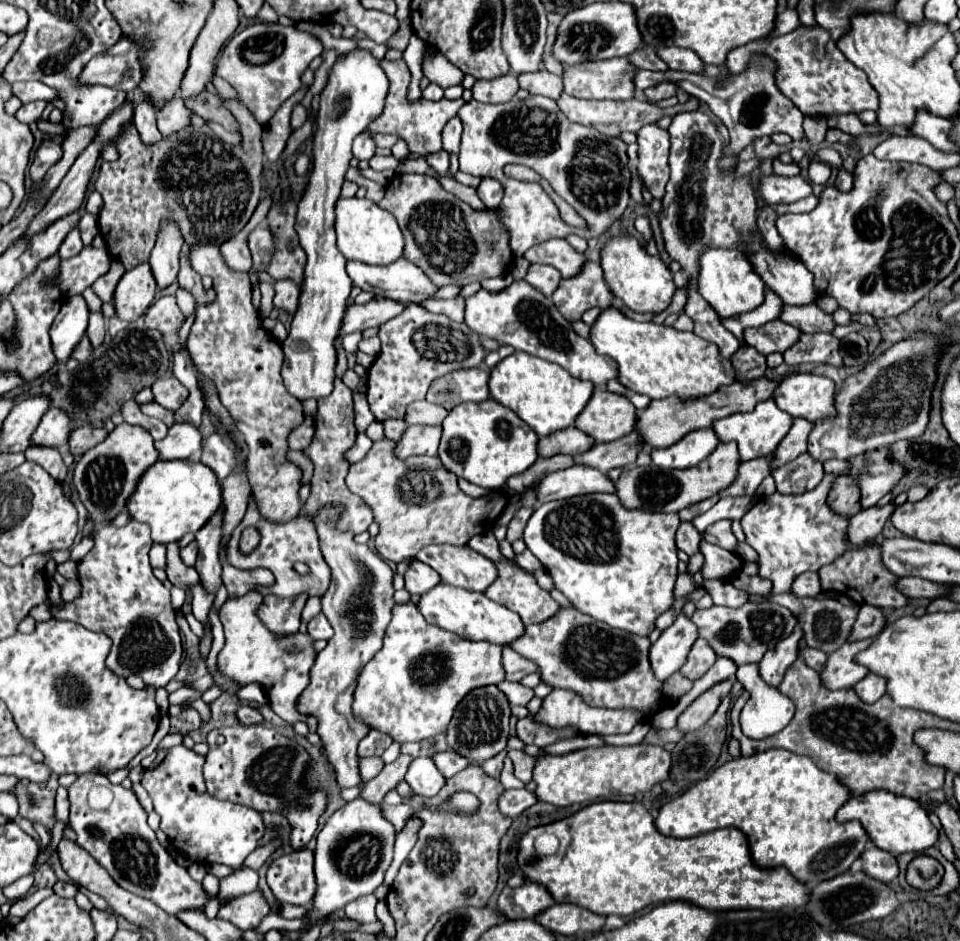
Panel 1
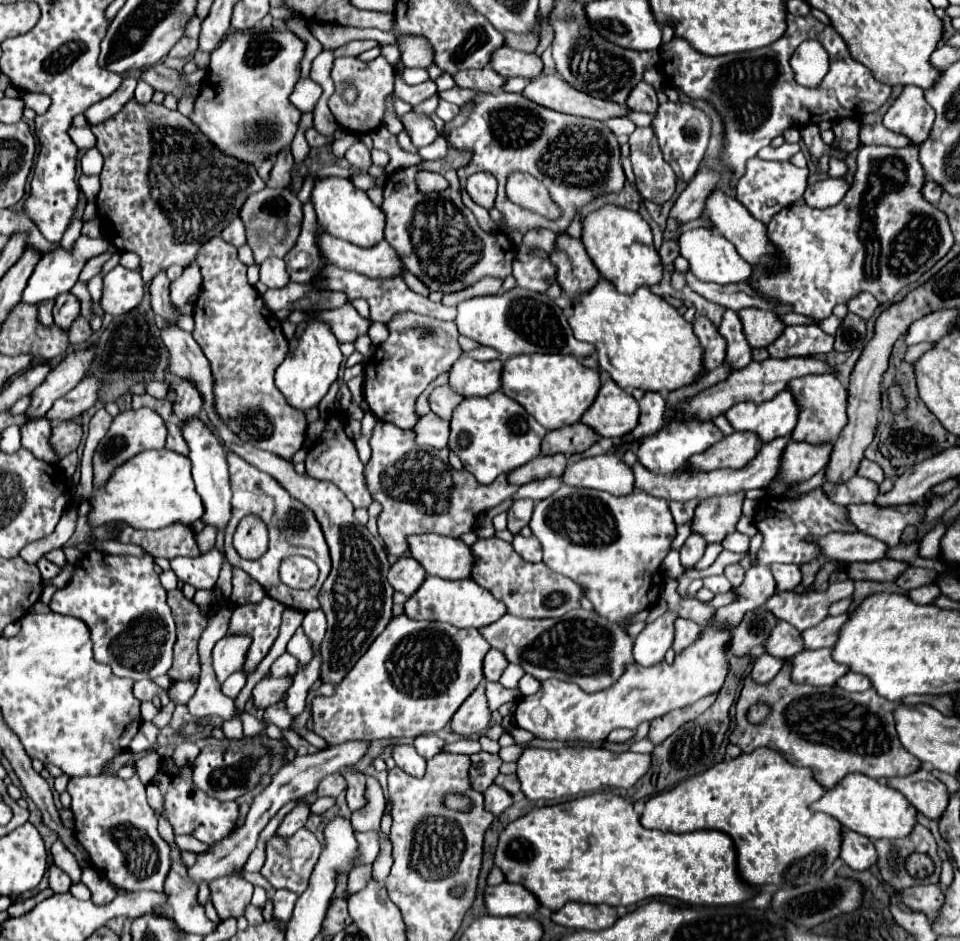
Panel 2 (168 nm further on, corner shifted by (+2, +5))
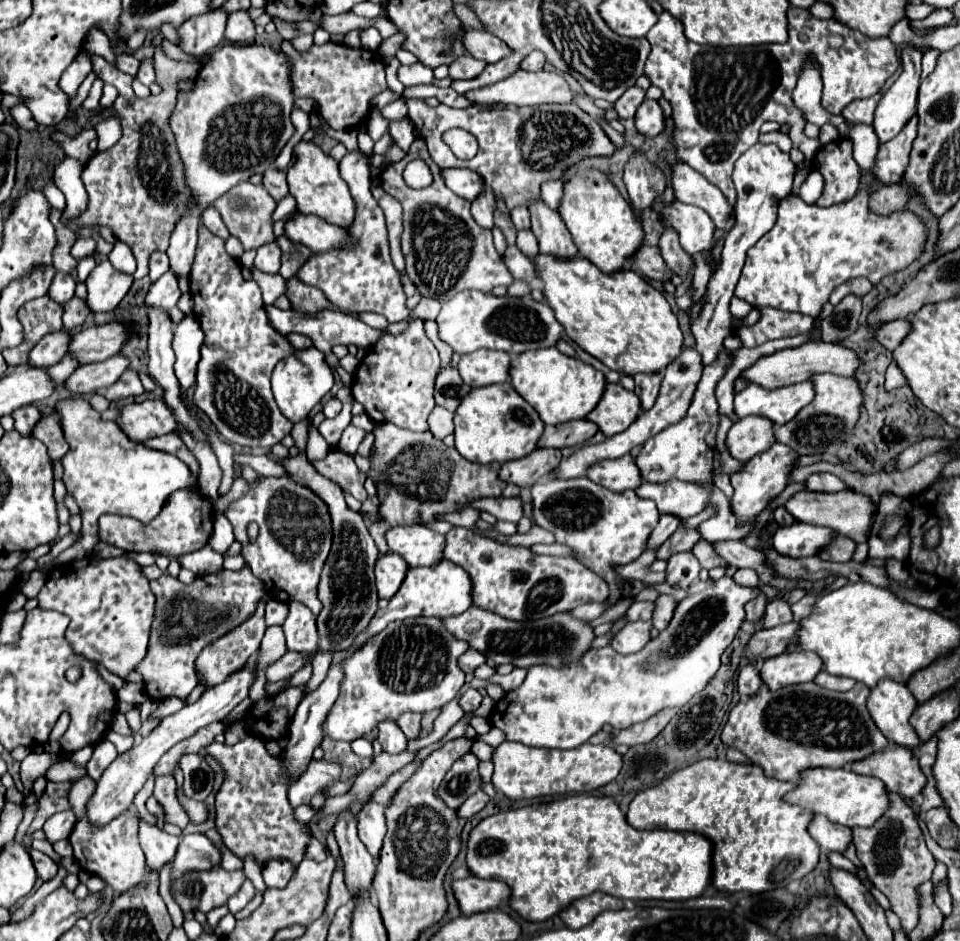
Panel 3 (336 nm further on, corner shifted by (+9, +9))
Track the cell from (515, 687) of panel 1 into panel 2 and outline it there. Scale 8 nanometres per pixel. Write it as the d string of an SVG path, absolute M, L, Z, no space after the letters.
M486 682L486 696L490 710L498 710L502 704L522 700L522 692L518 688L504 688L500 682Z

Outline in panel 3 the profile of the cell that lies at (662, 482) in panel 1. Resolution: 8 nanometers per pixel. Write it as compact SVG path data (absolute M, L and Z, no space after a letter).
M739 418L727 434L727 448L739 462L747 462L755 454L765 452L773 442L773 422L767 418Z

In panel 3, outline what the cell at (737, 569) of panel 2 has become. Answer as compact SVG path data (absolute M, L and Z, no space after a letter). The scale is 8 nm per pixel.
M699 540L693 548L691 548L693 556L699 560L699 564L707 570L711 570L713 566L727 566L725 560L713 550L713 546L707 540Z

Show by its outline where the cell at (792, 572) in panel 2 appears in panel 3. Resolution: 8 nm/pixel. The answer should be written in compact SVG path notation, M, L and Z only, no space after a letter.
M743 540L741 542L711 542L717 550L717 554L721 554L721 558L725 558L725 562L729 566L735 568L753 568L761 582L769 582L773 580L773 570L767 566L765 556L761 552L757 552L755 548L749 548Z

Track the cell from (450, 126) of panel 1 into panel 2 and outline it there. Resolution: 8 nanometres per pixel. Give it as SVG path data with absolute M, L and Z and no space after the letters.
M440 100L440 106L438 106L438 110L436 110L436 116L438 116L438 118L442 118L444 122L452 122L458 114L460 114L460 108L458 108L458 106L452 106L450 102Z

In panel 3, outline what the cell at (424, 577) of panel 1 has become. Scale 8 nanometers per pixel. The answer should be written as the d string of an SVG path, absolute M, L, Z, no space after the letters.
M385 554L377 558L375 566L375 588L379 598L391 598L407 572L407 562L399 554Z

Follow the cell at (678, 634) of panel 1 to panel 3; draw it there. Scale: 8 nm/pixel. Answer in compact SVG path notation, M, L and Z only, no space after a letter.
M629 622L611 638L611 648L619 654L639 652L649 642L651 622Z

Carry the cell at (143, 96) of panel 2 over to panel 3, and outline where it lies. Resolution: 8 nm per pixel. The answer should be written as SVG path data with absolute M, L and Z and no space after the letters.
M143 58L143 60L141 60L141 66L139 66L139 72L137 72L137 78L139 78L145 86L151 86L151 84L155 82L153 58Z

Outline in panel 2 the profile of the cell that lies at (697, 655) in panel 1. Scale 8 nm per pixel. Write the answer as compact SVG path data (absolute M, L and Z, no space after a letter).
M678 618L676 620L676 638L674 638L674 646L672 650L676 654L682 654L688 646L692 646L692 642L696 642L696 638L700 638L702 628L686 618Z

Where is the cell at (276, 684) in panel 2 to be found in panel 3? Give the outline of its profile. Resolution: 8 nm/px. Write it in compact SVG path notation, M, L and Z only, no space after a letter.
M285 652L283 658L279 658L277 662L273 662L271 666L267 666L265 676L269 682L277 682L283 678L293 676L297 670L301 670L301 666L311 662L311 654L303 654L303 652Z

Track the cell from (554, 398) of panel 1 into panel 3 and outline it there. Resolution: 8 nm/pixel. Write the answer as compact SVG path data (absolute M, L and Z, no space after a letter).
M541 348L513 358L511 384L539 412L545 424L563 424L565 420L585 418L601 400L607 382L599 370L581 358L565 356L557 348Z

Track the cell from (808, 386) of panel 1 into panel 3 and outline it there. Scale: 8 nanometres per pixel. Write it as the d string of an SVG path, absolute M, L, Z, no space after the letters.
M815 374L811 378L815 386L815 398L805 410L793 418L793 422L787 422L785 426L775 426L775 438L777 442L789 446L793 452L801 454L825 454L833 448L837 450L839 444L843 444L855 430L861 410L863 410L863 390L855 378L835 376L835 374Z

